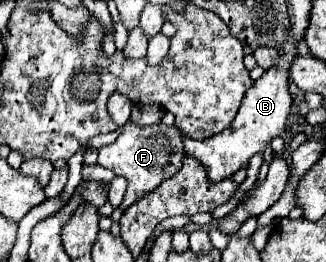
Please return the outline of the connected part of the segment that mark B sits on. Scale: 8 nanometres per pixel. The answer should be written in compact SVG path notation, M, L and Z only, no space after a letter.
M289 42L281 48L279 62L273 68L269 68L247 90L243 104L241 104L231 128L207 138L207 140L193 140L193 138L183 136L185 152L193 154L197 160L201 160L205 164L209 180L217 182L217 180L223 180L223 178L235 174L241 166L245 166L249 162L249 158L253 154L263 152L269 146L271 138L285 134L287 118L291 112L291 96L289 96L289 88L287 88L287 70L289 70L289 64L293 58L295 58L295 44Z

